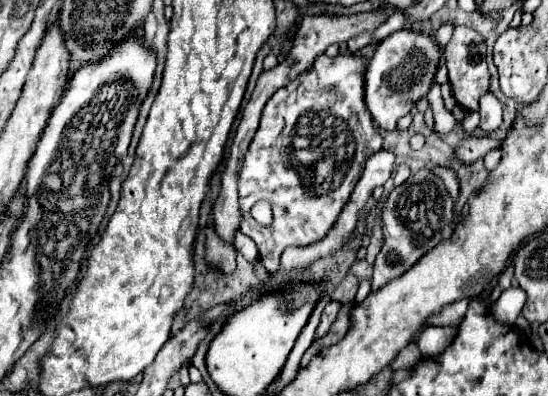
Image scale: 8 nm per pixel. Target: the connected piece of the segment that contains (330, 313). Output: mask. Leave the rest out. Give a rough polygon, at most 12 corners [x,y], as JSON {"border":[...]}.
{"border":[[335,300],[325,306],[315,338],[327,334],[341,304]]}

